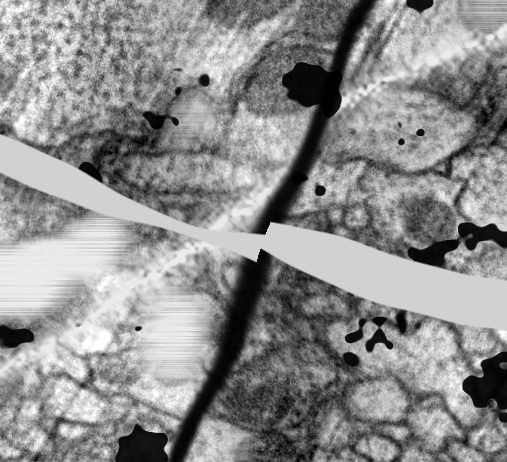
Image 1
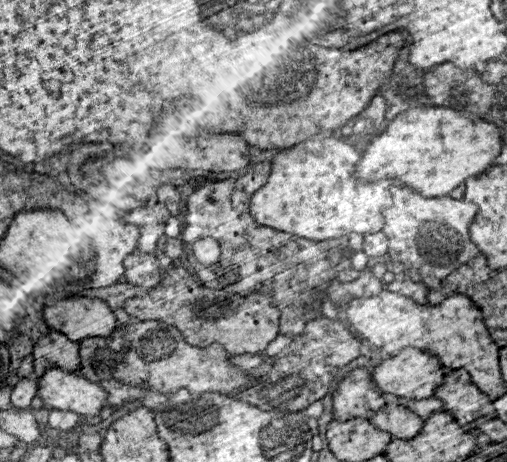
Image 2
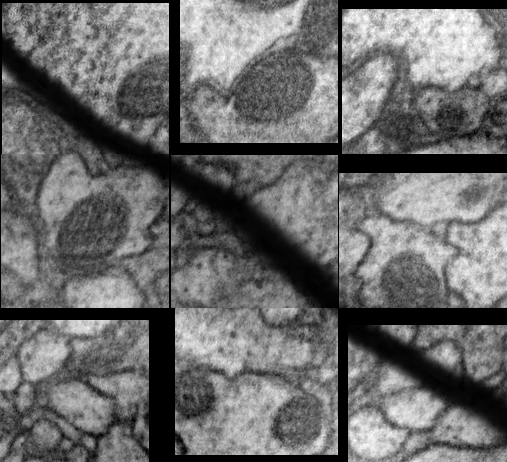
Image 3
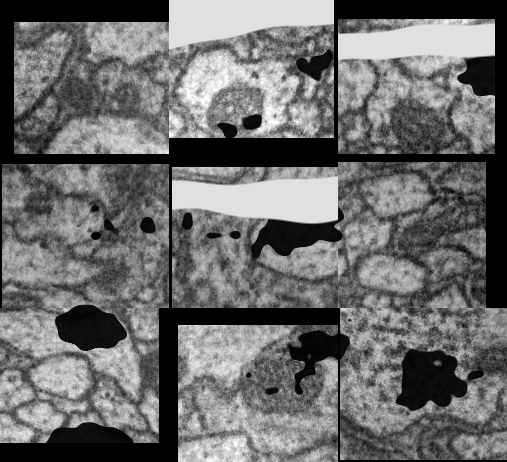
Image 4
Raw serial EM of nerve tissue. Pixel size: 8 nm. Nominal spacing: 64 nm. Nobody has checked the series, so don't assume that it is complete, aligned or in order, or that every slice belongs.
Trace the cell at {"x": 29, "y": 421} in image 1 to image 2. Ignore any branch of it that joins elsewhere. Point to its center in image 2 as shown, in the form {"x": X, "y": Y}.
{"x": 23, "y": 394}

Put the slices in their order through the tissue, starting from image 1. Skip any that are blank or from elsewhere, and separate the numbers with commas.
1, 2, 4, 3

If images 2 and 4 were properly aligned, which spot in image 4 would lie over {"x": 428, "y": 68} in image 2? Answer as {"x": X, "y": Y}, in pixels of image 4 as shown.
{"x": 95, "y": 69}

